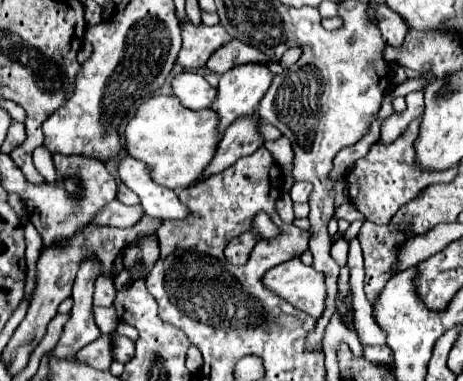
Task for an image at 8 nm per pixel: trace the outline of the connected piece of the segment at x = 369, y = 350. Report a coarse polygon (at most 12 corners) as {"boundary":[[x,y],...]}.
{"boundary":[[363,345],[363,357],[372,363],[394,364],[387,345]]}

